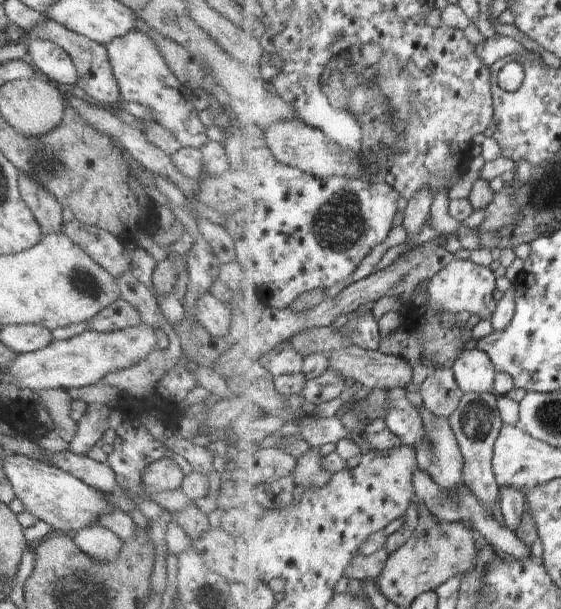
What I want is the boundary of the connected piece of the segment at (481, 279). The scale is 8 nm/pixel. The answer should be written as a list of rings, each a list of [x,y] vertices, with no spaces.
[[[454,259],[438,274],[427,282],[427,304],[435,311],[442,313],[459,313],[467,310],[471,314],[477,314],[481,319],[492,320],[498,308],[499,302],[494,298],[496,294],[496,274],[490,267],[475,264],[470,259]]]

